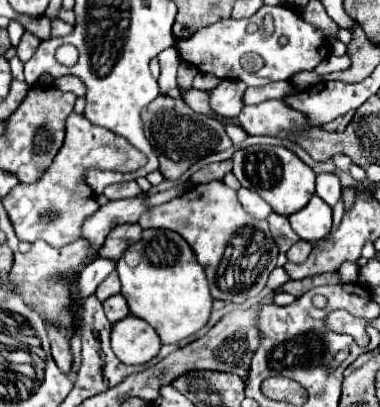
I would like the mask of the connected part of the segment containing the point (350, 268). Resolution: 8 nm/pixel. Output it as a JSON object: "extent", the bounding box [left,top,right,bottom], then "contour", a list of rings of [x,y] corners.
{"extent":[339,261,359,283],"contour":[[[346,261],[339,271],[340,283],[356,283],[358,280],[359,266],[356,263]]]}

